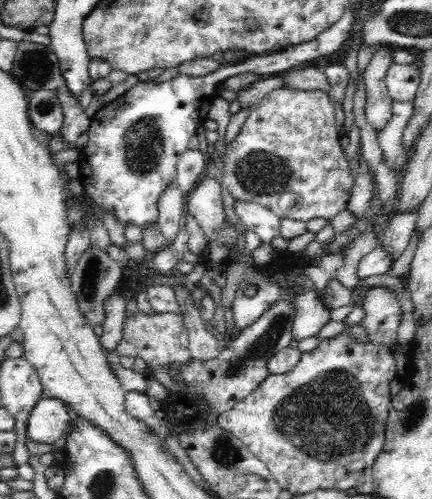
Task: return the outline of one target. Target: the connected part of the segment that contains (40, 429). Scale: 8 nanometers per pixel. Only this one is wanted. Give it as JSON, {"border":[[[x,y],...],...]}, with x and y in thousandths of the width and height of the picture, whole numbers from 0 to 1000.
{"border":[[[97,796],[60,840],[58,880],[102,892],[123,892],[153,872],[162,850],[148,806]]]}

